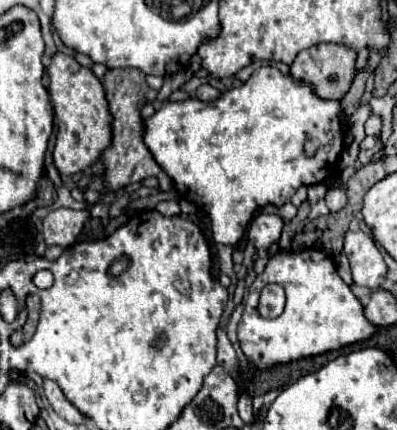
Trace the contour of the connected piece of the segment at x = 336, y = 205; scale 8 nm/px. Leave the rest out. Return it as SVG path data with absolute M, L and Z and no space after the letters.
M331 188L325 196L325 202L329 206L331 212L337 212L341 210L345 204L347 204L347 196L345 196L345 190L343 188Z

